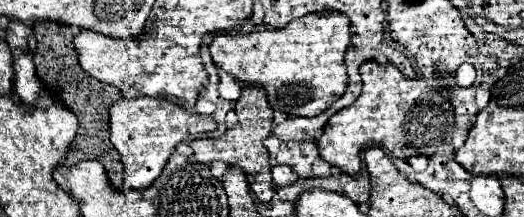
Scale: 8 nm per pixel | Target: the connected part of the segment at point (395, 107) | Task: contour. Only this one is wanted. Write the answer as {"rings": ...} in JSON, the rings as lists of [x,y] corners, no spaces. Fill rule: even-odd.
{"rings":[[[373,60],[359,68],[363,78],[361,96],[339,114],[333,114],[319,138],[319,154],[331,166],[337,166],[347,176],[361,172],[363,148],[371,144],[381,146],[395,158],[409,160],[411,156],[433,156],[439,146],[453,134],[455,112],[439,90],[433,90],[423,80],[411,80],[403,76],[393,64],[377,64]]]}

